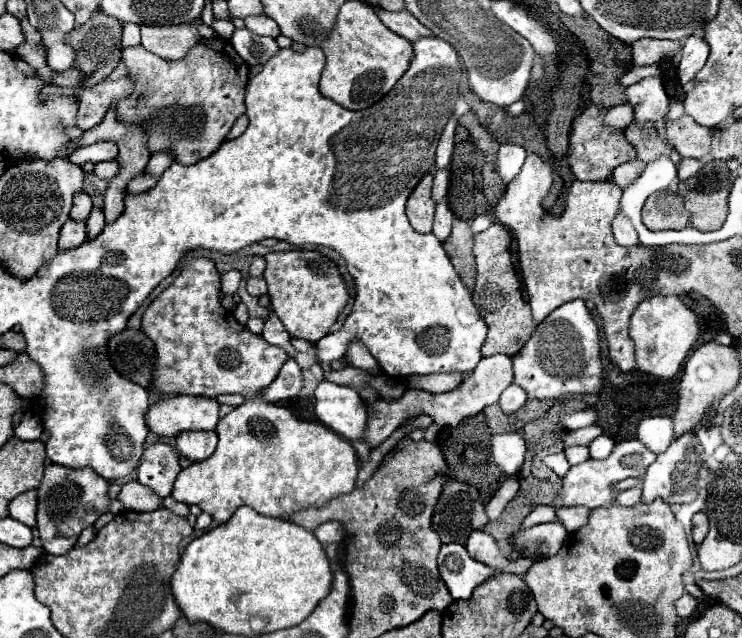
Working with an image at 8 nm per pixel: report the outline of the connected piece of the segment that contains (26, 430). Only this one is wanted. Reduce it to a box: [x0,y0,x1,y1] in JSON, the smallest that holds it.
[14,412,42,440]

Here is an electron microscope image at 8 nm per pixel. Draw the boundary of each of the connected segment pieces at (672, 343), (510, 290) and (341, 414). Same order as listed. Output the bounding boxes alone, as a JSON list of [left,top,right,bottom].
[[630,296,698,378],[472,224,536,356],[314,380,368,442]]

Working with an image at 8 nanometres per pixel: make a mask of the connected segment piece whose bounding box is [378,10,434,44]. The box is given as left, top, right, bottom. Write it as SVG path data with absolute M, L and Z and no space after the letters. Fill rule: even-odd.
M378 10L378 16L386 28L396 32L398 36L404 36L408 42L416 42L420 36L434 36L424 24L420 24L410 12L388 12Z

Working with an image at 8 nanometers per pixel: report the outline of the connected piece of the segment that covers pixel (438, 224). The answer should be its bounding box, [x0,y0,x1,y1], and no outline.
[432,202,454,240]

